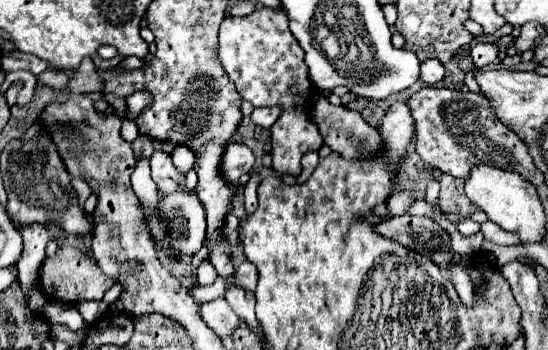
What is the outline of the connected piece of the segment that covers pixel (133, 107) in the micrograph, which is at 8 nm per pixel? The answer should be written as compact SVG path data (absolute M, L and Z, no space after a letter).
M134 92L132 96L126 98L126 102L128 102L128 118L134 120L142 112L142 108L152 102L152 96L148 92Z

